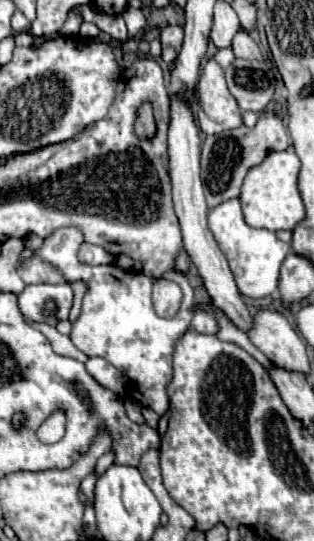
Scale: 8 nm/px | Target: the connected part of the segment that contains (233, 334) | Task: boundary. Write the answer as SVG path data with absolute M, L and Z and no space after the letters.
M198 305L198 307L194 307L196 311L198 309L212 309L212 311L216 311L218 313L218 317L220 317L220 331L216 333L222 341L232 341L232 343L236 343L236 345L240 345L244 351L248 351L258 363L262 363L262 367L264 369L268 369L268 371L272 371L274 369L274 365L272 365L272 361L262 353L262 351L258 351L256 347L254 347L254 343L248 339L248 335L244 333L244 331L240 331L238 327L234 327L230 321L228 321L228 317L220 311L220 309L216 309L214 305Z

